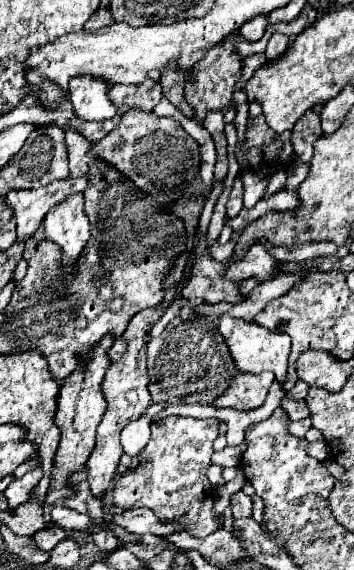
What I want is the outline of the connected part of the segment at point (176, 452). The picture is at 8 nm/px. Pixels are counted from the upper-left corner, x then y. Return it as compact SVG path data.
M166 416L152 424L152 438L148 446L140 452L140 464L130 474L124 474L116 486L114 486L114 504L122 506L126 510L130 508L150 508L158 522L178 522L184 526L184 530L194 538L206 538L218 528L218 522L212 518L212 502L214 492L206 478L206 470L210 466L212 456L212 444L218 438L218 418L198 420L198 418L182 418L182 416Z

